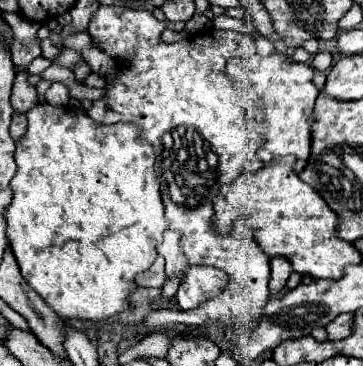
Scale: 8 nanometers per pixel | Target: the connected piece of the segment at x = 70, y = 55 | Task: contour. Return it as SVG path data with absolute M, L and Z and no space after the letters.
M63 48L62 50L62 53L52 63L60 64L60 66L66 66L66 68L74 70L74 64L76 64L78 60L82 60L82 56L74 50L67 48Z

